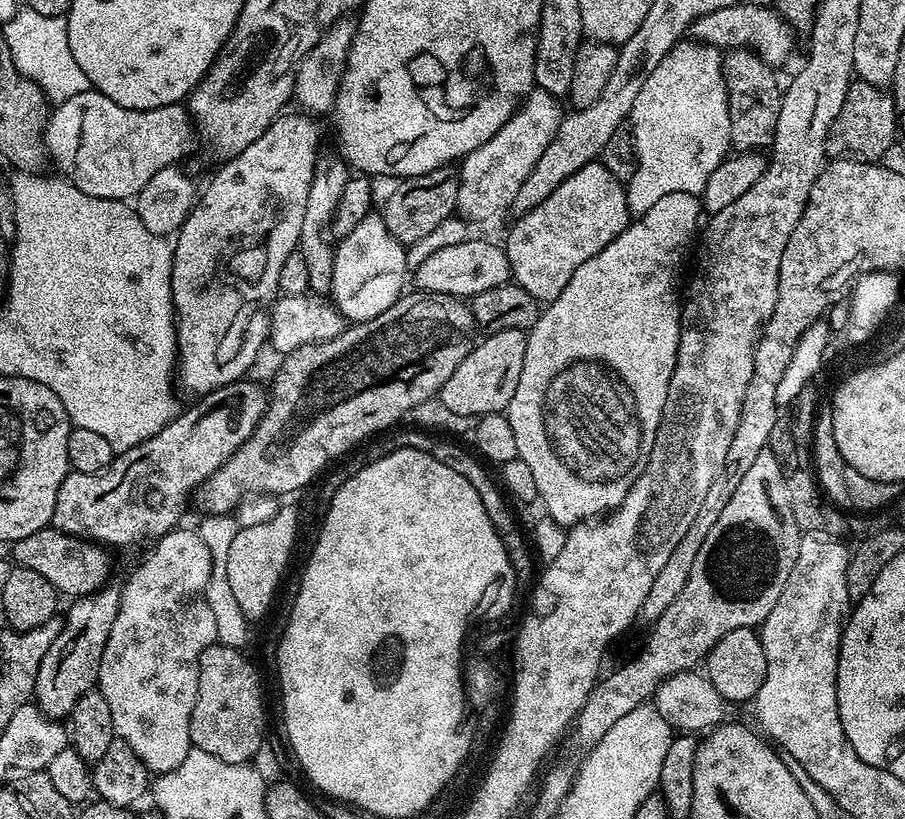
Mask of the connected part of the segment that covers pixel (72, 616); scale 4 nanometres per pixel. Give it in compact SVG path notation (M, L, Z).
M105 586L91 596L82 596L69 603L72 605L68 608L68 617L63 617L58 638L54 638L50 650L46 650L46 658L42 658L42 666L38 666L34 703L53 721L71 717L78 698L93 691L99 681L102 650L106 650L106 638L110 638L120 605L121 589L112 587Z

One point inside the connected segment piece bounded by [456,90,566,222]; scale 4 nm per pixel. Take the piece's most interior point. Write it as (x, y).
(490, 177)

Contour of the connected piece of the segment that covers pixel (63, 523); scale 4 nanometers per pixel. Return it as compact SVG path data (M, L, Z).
M252 378L225 383L223 389L215 393L216 401L213 404L208 404L205 408L192 408L185 416L184 413L179 415L145 444L136 444L128 451L119 453L104 471L94 474L69 471L58 490L58 502L54 506L51 527L60 532L69 532L72 536L95 540L113 549L128 548L131 544L138 543L143 536L159 538L171 532L181 523L184 499L187 496L189 499L199 484L210 478L210 474L214 474L214 470L224 465L240 449L242 442L250 438L256 423L268 409L268 397L269 393L265 389L263 392Z

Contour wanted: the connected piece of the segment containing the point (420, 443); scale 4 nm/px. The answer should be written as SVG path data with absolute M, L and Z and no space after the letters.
M392 430L382 432L379 436L372 437L372 439L367 441L367 443L365 443L359 450L353 451L351 454L343 457L342 462L337 463L335 466L329 467L326 472L326 477L328 476L328 480L321 479L319 483L315 485L315 488L317 487L316 500L318 503L320 503L320 506L327 506L332 501L333 491L339 488L349 476L357 476L358 473L364 469L365 464L373 464L378 458L386 458L386 454L390 454L397 447L413 448L414 450L428 452L434 458L438 458L438 462L442 462L446 466L450 466L450 470L458 470L458 474L462 474L462 478L466 478L466 482L470 482L470 486L474 486L474 490L478 490L478 498L482 498L482 506L486 506L486 514L490 514L490 522L494 522L494 526L502 538L504 548L507 550L508 557L512 563L512 569L516 571L517 581L524 582L524 580L528 579L531 581L533 579L533 549L530 547L525 533L524 536L522 533L520 533L520 528L518 525L516 525L516 520L514 517L512 517L511 510L508 509L509 501L506 499L501 485L497 483L497 481L494 479L494 476L494 481L492 481L491 474L487 472L489 469L485 467L485 465L481 463L481 461L477 459L477 457L473 455L471 451L468 453L466 449L459 448L459 446L456 444L451 444L451 442L456 443L451 439L437 438L435 435L429 434L424 430L411 431L412 432L400 432L397 434L397 436L394 434L395 431Z

